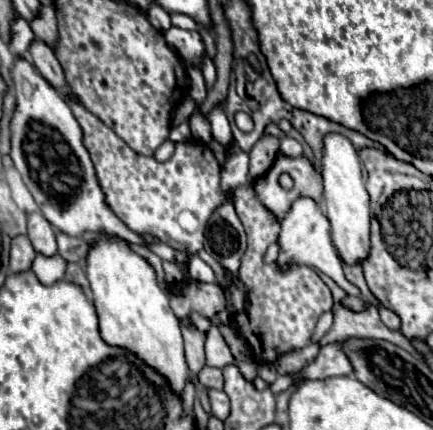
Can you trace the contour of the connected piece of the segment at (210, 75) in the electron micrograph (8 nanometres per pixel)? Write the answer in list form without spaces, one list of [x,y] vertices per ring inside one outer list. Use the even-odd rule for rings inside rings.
[[[207,52],[203,54],[203,76],[205,76],[207,88],[211,88],[213,82],[215,82],[215,66],[213,66],[213,60],[209,58]]]

